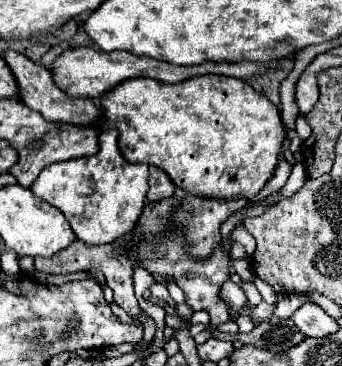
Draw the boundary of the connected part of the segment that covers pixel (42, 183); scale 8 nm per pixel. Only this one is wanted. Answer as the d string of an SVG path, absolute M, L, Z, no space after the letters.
M116 129L98 133L100 149L92 157L52 163L42 169L32 185L34 197L60 209L76 239L84 243L112 243L136 227L148 191L148 165L128 163L116 147Z

